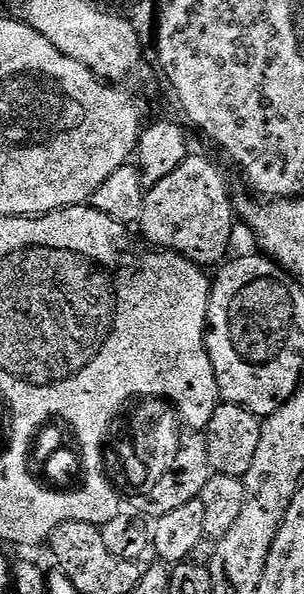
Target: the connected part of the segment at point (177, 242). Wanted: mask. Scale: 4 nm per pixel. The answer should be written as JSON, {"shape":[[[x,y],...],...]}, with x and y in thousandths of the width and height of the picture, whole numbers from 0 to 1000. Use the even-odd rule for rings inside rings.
{"shape":[[[625,261],[609,271],[589,274],[572,285],[563,285],[556,291],[520,296],[516,306],[497,311],[497,316],[480,323],[477,340],[464,350],[457,360],[457,374],[464,372],[464,386],[477,391],[477,399],[490,406],[507,406],[507,414],[533,416],[539,421],[566,423],[599,433],[618,433],[625,439],[651,443],[678,443],[674,439],[714,439],[740,424],[753,419],[753,404],[766,399],[766,338],[753,333],[753,311],[740,306],[740,298],[727,293],[727,285],[701,271],[684,271],[674,264],[645,264],[645,261]]]}

